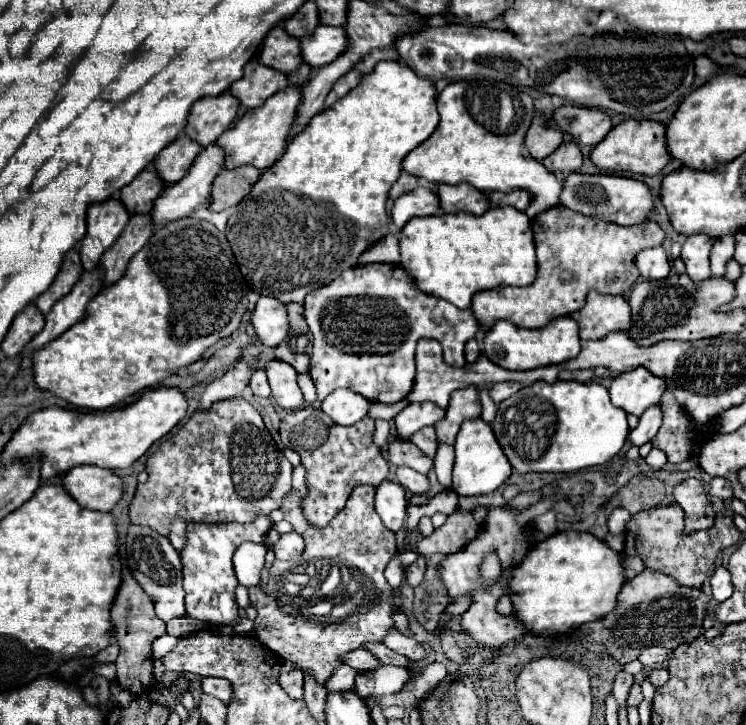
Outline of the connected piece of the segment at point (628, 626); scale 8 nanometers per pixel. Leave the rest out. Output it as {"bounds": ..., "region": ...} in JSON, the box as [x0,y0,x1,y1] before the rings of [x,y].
{"bounds":[578,568,710,664],"region":[[[646,568],[640,576],[624,584],[614,612],[580,626],[578,634],[590,642],[604,644],[616,662],[628,664],[640,656],[644,646],[664,646],[674,650],[704,634],[702,620],[708,612],[708,602],[710,598],[700,588],[684,588],[676,584],[672,576]]]}

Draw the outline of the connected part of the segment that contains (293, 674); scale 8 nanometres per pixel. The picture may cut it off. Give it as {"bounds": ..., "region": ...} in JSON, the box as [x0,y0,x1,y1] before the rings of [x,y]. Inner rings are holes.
{"bounds":[280,662,304,698],"region":[[[284,662],[280,668],[280,686],[290,698],[302,698],[304,696],[302,670],[296,668],[296,664],[292,662]]]}

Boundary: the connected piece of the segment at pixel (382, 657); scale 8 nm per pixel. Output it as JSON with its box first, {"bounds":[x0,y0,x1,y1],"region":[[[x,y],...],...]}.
{"bounds":[364,642,412,668],"region":[[[372,642],[372,644],[364,644],[366,650],[370,650],[382,664],[390,664],[390,666],[402,666],[402,668],[412,668],[412,662],[396,652],[392,652],[390,648],[386,648],[384,644]]]}

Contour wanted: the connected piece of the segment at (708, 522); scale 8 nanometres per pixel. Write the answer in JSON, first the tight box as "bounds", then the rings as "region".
{"bounds":[674,478,716,532],"region":[[[688,478],[682,484],[678,484],[674,488],[674,498],[686,512],[686,532],[708,530],[714,524],[716,512],[700,480]]]}

